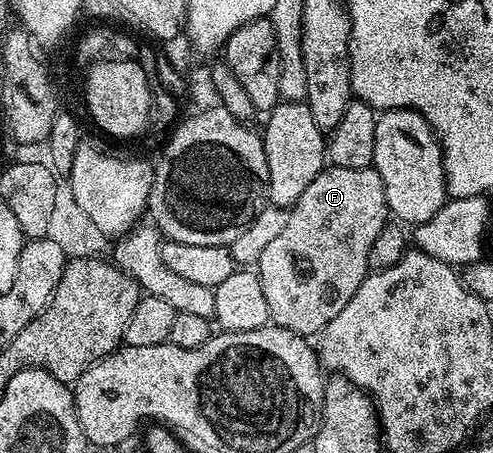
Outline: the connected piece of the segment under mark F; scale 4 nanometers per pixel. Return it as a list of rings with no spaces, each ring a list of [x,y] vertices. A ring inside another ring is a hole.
[[[324,167],[317,179],[305,187],[301,199],[290,206],[284,229],[278,233],[277,239],[273,239],[273,243],[269,243],[269,248],[259,260],[257,272],[265,291],[265,303],[269,303],[271,321],[308,339],[322,333],[330,321],[337,319],[341,307],[353,299],[353,291],[357,291],[357,287],[361,287],[366,279],[369,251],[377,235],[381,235],[388,224],[385,183],[381,183],[381,175],[375,168]]]

